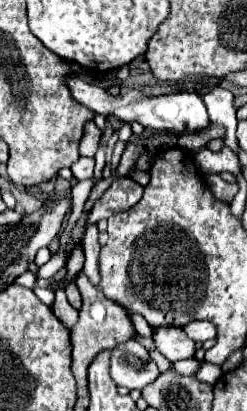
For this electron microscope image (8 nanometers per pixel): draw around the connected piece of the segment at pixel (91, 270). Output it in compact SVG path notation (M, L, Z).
M89 224L87 230L85 230L85 236L83 236L83 252L85 252L85 268L83 272L89 276L91 284L99 284L99 268L97 268L97 258L99 258L99 242L97 242L97 236L99 236L99 228L97 224Z

